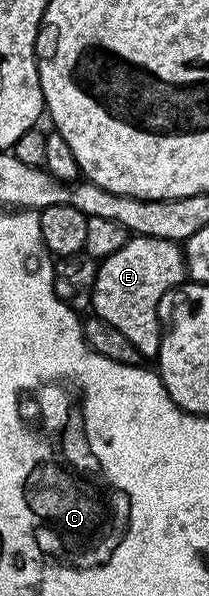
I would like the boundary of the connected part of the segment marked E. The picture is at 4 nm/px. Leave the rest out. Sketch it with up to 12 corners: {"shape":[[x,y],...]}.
{"shape":[[132,236],[99,261],[91,311],[159,357],[177,241]]}

